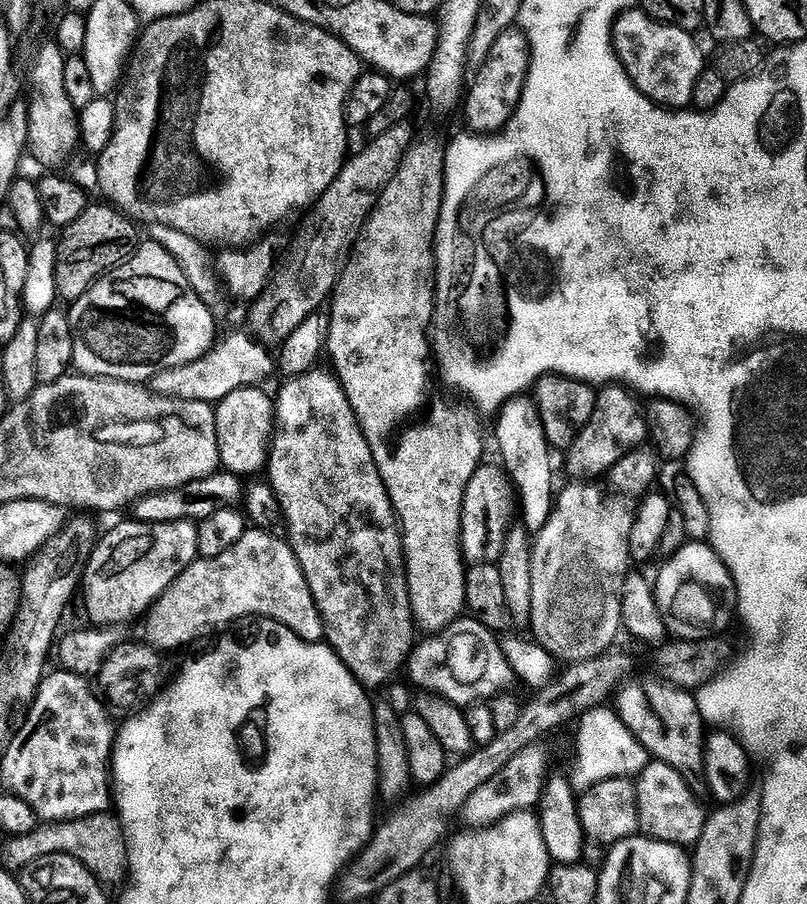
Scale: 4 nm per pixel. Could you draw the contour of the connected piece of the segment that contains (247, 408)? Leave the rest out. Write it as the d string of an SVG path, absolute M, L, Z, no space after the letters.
M263 387L240 388L226 395L215 405L216 428L214 435L218 442L221 465L240 478L255 477L268 460L271 435L274 431L274 400L263 392Z

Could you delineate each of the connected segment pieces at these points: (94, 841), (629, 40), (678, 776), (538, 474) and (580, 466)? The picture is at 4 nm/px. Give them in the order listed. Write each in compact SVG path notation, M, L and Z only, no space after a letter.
M96 813L80 820L67 820L62 823L43 823L28 835L13 837L9 841L8 854L11 862L17 868L23 868L37 861L38 858L49 857L50 854L66 853L83 863L84 866L97 876L97 879L105 885L120 883L127 877L128 867L128 841L125 838L123 824L119 819L109 813Z
M643 10L621 12L612 25L612 47L634 87L647 100L669 110L684 110L691 105L694 82L704 73L706 61L696 39L693 33L659 24Z
M655 759L643 765L639 772L640 780L635 781L635 786L640 810L640 832L653 840L661 840L667 844L696 845L698 838L702 838L702 830L708 821L709 813L704 812L699 798L692 793L686 776Z
M524 396L512 397L500 409L496 420L496 440L502 456L503 469L509 472L518 488L522 508L521 525L529 533L538 533L549 520L555 503L556 490L553 490L554 468L551 447L542 430L540 416L535 403Z
M604 386L597 391L594 414L590 418L590 422L586 422L586 426L578 434L578 438L566 450L568 468L576 475L573 477L596 478L596 475L602 472L603 474L608 474L624 456L640 448L638 446L643 442L644 435L648 432L648 424L644 421L644 418L646 419L645 409L640 409L639 406L636 405L635 398L637 399L637 397L624 386Z

